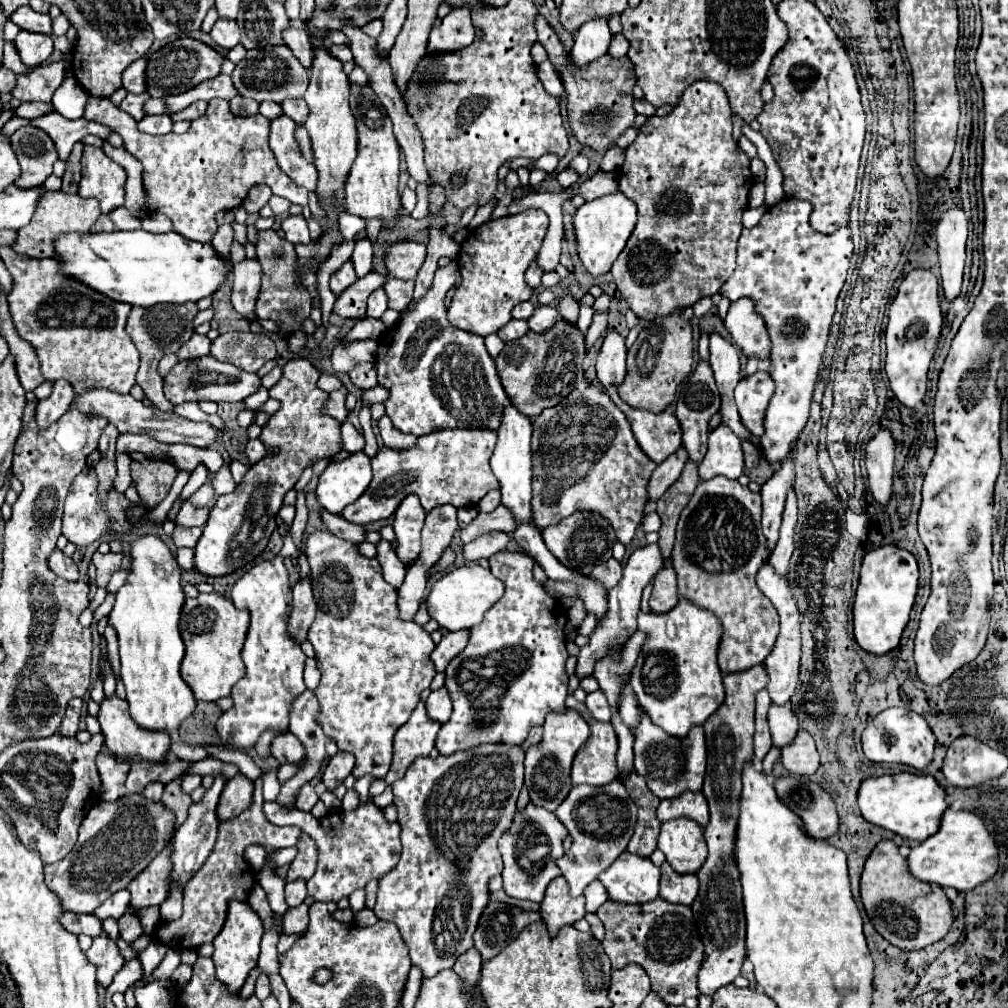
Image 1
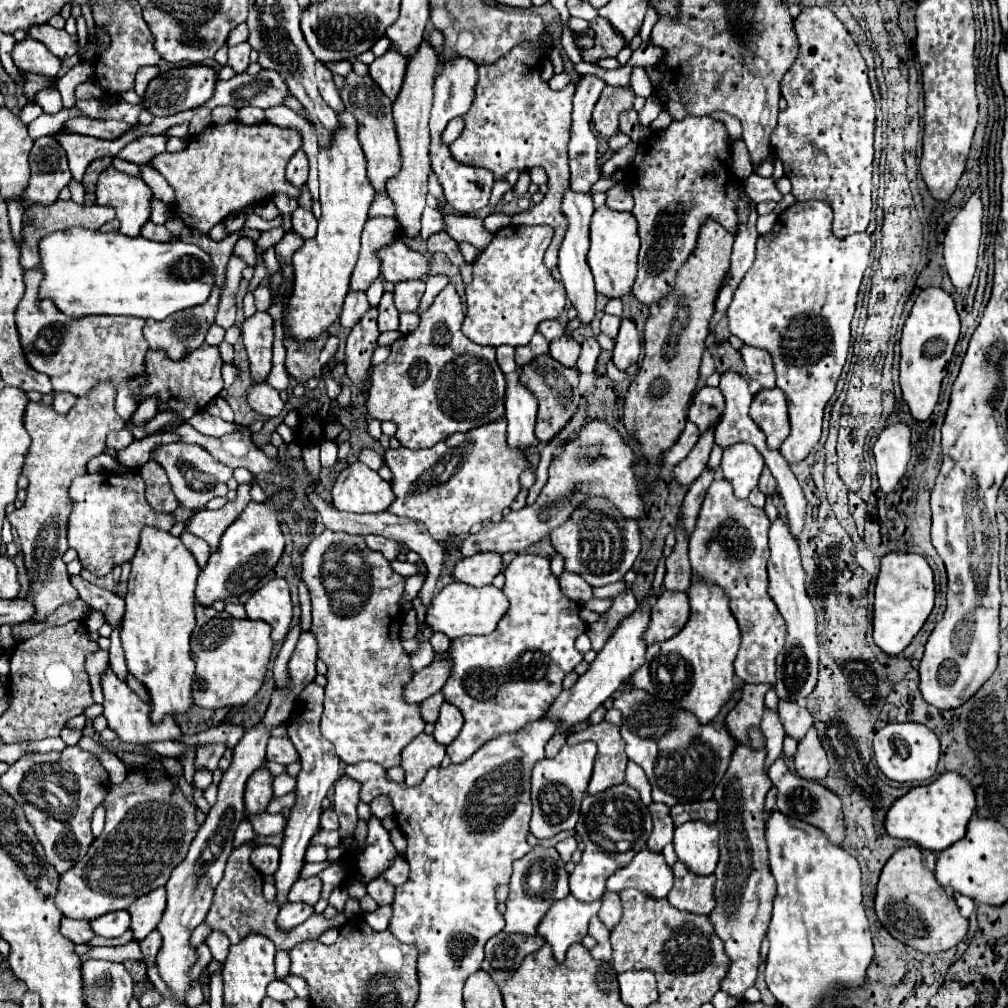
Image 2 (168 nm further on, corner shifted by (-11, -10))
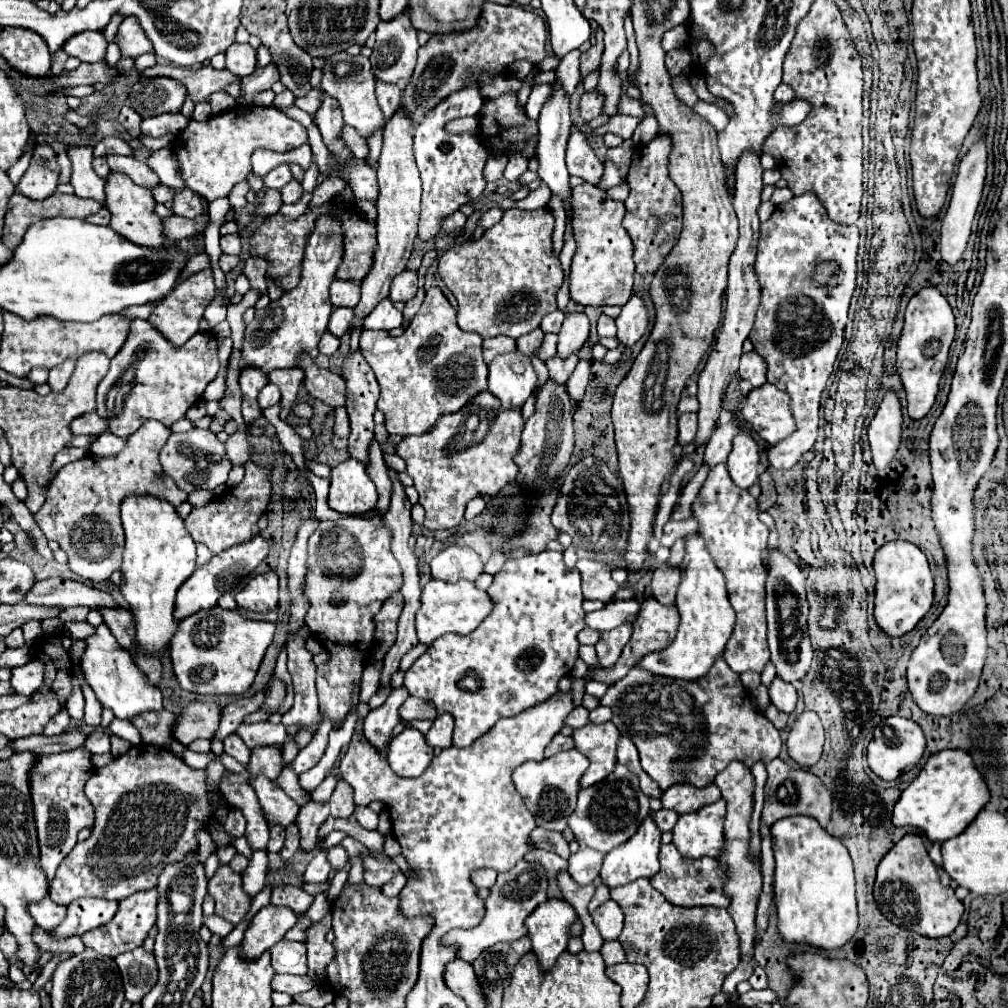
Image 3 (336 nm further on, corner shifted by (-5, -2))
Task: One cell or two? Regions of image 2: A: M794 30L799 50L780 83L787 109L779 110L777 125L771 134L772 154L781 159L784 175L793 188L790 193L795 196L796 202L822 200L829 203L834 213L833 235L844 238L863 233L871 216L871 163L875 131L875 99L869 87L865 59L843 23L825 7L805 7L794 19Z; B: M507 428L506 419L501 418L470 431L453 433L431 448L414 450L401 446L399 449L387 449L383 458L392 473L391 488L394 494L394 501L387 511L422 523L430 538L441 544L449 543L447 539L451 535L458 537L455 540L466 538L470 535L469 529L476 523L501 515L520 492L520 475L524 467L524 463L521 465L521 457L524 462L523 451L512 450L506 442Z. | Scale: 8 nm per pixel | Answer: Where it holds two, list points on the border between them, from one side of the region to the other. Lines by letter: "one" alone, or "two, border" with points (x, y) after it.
A: one
B: one

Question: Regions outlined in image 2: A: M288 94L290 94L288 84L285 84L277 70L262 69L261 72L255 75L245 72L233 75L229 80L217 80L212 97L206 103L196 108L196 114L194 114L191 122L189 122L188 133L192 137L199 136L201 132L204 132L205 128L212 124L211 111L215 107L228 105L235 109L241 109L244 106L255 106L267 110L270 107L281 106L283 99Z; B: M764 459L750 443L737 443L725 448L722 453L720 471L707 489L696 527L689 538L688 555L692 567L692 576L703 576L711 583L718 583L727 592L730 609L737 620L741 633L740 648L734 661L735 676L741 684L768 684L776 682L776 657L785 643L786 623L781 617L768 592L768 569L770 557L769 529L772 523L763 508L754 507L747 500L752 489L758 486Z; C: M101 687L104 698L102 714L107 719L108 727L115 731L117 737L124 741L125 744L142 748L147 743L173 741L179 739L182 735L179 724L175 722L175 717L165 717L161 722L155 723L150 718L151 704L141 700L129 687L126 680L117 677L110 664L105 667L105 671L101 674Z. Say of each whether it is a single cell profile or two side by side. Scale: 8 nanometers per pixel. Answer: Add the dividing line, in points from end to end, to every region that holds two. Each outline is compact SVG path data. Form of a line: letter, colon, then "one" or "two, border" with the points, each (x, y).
A: one
B: two, border (720, 470), (732, 487), (733, 492), (739, 498), (746, 500)
C: one

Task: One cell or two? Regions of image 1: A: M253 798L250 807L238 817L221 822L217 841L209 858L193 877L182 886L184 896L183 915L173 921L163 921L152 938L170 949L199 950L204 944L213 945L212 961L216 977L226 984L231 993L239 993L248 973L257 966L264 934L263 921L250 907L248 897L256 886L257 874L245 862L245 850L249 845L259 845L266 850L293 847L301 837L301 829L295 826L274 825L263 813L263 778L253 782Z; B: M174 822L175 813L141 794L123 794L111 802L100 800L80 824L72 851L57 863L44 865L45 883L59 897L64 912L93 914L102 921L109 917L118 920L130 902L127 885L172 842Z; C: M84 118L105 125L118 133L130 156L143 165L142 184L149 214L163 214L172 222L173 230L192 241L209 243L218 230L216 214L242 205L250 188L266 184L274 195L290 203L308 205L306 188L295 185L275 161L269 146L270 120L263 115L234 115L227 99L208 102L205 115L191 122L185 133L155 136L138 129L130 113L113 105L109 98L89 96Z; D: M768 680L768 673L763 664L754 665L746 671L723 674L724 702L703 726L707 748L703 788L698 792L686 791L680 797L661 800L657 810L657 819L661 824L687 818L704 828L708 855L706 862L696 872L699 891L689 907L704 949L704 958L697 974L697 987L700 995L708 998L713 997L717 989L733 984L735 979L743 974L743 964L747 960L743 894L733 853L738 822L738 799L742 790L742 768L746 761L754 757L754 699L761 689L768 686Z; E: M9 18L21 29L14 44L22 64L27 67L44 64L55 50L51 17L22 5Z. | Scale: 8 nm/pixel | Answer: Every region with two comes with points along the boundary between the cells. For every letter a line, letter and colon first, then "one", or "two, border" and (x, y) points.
A: two, border (246, 900), (234, 898), (227, 905), (223, 924), (211, 944)
B: two, border (126, 888), (119, 888), (96, 908), (93, 913)
C: one
D: two, border (700, 792), (705, 796), (709, 813), (709, 820), (705, 828)
E: two, border (21, 30), (36, 32), (50, 35)

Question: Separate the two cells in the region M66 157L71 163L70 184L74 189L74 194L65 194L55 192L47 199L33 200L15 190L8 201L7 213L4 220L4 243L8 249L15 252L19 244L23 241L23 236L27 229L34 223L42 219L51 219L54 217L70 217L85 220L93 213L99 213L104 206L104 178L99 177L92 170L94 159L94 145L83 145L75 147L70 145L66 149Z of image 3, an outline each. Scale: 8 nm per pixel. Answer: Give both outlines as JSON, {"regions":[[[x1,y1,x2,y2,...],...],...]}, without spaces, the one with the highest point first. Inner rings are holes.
{"regions":[[[70,145,66,149,66,157,71,163,70,184,74,195,82,199,95,199,104,204,104,178,92,170,94,145]],[[15,190,8,201,7,213,4,220,4,243,8,249,15,252,19,248,19,244,23,241,23,236,27,229,34,223,42,221,42,219,51,219,54,217,70,217,85,220,93,213,99,213,103,209,104,204,95,201,95,199,82,199,74,194,65,194,55,192,47,199,33,200]]]}

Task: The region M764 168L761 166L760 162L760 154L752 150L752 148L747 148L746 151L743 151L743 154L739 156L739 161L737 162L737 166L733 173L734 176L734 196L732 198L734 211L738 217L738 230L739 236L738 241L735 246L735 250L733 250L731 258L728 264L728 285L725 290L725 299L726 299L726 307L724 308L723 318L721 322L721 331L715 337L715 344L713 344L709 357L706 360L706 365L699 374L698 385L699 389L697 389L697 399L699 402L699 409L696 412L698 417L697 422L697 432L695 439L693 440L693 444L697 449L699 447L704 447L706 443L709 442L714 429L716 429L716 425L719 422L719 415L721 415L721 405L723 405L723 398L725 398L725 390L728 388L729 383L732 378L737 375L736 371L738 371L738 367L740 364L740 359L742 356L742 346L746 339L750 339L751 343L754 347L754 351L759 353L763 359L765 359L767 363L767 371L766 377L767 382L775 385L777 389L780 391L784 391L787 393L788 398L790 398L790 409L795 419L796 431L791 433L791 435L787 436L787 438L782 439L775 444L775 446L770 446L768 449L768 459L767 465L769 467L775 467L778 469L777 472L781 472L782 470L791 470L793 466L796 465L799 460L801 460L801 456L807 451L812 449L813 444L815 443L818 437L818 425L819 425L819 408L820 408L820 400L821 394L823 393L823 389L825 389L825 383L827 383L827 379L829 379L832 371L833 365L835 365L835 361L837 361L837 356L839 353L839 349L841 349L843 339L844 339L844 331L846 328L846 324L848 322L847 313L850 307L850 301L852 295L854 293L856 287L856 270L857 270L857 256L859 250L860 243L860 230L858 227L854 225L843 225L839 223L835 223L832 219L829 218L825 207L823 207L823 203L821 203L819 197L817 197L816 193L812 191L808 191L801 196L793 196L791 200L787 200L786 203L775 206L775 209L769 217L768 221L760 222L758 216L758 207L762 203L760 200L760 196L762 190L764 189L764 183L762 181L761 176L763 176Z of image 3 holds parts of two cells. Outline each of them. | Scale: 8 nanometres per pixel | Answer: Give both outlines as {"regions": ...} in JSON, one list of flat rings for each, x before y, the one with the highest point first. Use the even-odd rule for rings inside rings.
{"regions":[[[747,148,739,156,739,161,733,173,734,196,732,198,734,211,738,217,738,241,733,250,728,264,728,285,725,290,726,307,724,308,721,322,721,331,715,337,706,365,699,374,697,399,699,409,696,412,698,417,697,432,693,444,697,449,704,447,709,442,721,415,721,405,725,398,725,390,728,388,732,378,737,375,740,359,742,356,743,343,749,338,756,311,760,302,760,286,758,278,753,271,757,255,758,239,760,237,760,220,758,207,762,203,760,196,764,189,763,176,764,168,761,166,760,154]],[[812,191,793,196,786,203,775,206,769,220,760,222,760,237,753,265,760,286,760,302,748,339,754,351,767,363,767,382,787,393,790,398,790,409,796,424,796,431,768,449,766,463,778,469,777,472,791,470,801,460,801,456,814,447,818,437,821,394,843,343,847,313,856,287,859,239,858,227,855,224,835,223,829,218,817,194]]]}

